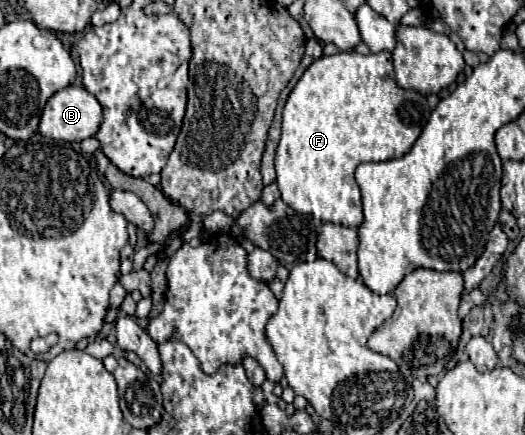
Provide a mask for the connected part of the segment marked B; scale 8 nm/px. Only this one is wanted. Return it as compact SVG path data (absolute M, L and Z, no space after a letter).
M68 85L66 89L54 93L46 103L46 109L40 117L40 133L56 141L72 143L72 141L84 141L88 137L94 137L100 123L102 123L102 105L98 103L98 99L92 93L88 93L84 87Z

